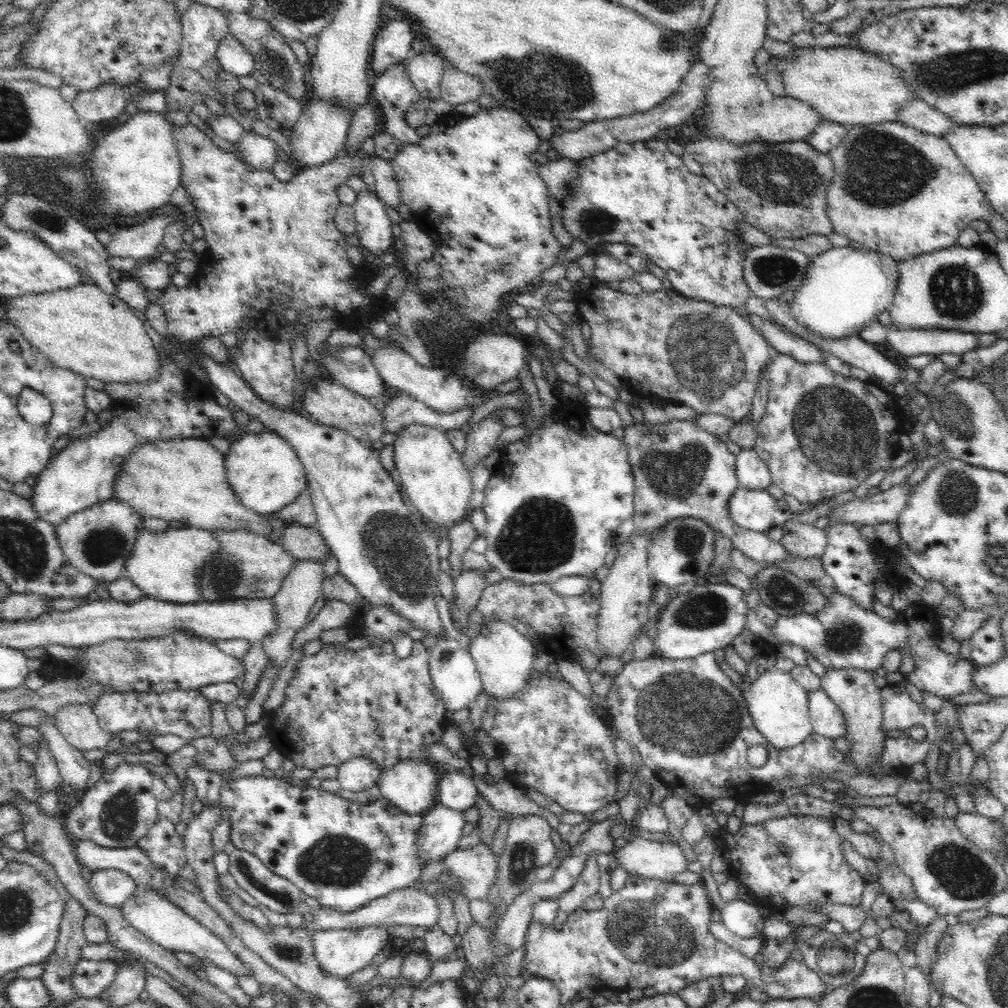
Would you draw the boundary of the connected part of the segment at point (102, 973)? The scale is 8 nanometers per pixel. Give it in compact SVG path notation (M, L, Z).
M80 958L71 976L72 984L80 997L99 997L115 979L116 963L108 960Z

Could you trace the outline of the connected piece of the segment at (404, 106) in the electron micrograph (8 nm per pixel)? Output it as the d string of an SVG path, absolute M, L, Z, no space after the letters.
M400 60L384 72L378 72L371 92L381 108L381 131L392 134L404 145L418 144L424 136L406 123L404 112L413 104L426 100L421 98L414 83L409 79L407 63Z

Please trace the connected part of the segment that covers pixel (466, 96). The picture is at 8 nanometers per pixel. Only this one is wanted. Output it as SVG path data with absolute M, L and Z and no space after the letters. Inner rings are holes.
M450 67L442 75L440 94L452 106L474 102L485 94L482 83L477 76Z

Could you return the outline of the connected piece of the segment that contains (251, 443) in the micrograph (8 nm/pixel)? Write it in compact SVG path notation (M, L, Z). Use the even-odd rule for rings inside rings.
M270 430L244 433L225 456L226 476L233 492L246 507L260 514L273 514L308 490L307 476L296 451L282 436Z

